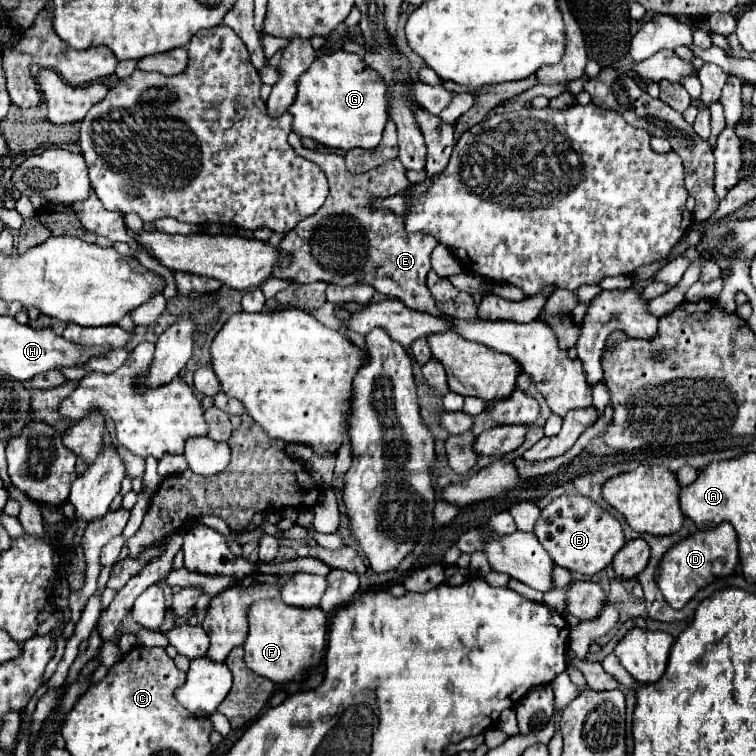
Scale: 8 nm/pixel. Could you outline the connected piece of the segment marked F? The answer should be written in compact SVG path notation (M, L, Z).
M256 601L248 609L248 637L244 641L246 665L274 683L302 679L302 673L320 663L326 643L328 617L320 607L292 607L282 601Z

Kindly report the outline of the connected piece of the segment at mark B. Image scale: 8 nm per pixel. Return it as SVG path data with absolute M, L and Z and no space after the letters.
M574 493L560 495L542 509L542 515L536 523L536 537L552 555L556 565L578 575L594 575L608 567L616 551L620 551L626 543L622 525L616 517L612 517L588 497Z

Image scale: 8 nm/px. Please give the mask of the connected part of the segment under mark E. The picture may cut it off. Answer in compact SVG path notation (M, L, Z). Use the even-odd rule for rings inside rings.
M288 135L292 149L316 163L328 177L330 193L324 205L308 219L300 221L282 241L280 249L294 255L290 267L276 269L276 277L292 279L294 283L314 283L326 281L334 285L354 285L368 283L386 297L402 301L406 307L416 311L426 311L440 315L434 299L426 287L426 275L430 271L430 253L438 245L436 239L422 233L408 233L404 223L392 211L372 211L370 199L374 195L388 197L394 193L408 191L410 181L406 179L406 169L398 159L382 163L380 167L366 173L350 173L344 165L344 157L336 153L316 153L302 145L300 137Z

